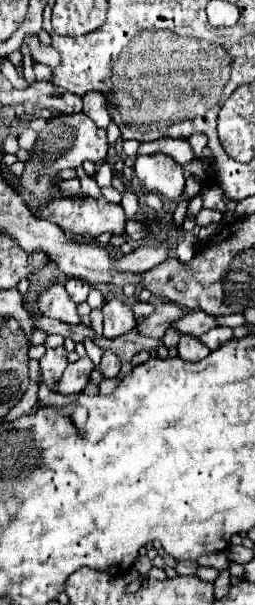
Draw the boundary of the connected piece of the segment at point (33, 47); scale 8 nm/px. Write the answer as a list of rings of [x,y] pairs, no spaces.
[[[27,35],[24,39],[24,43],[29,47],[31,51],[31,57],[35,61],[41,61],[49,67],[55,67],[59,65],[59,53],[51,46],[46,46],[37,37]]]

